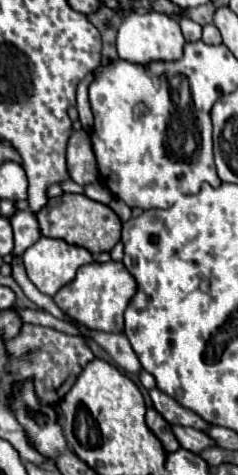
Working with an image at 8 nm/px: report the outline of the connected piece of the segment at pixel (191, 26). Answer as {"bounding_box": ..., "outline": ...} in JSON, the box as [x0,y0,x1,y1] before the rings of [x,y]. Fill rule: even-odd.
{"bounding_box":[179,18,202,42],"outline":[[[182,18],[179,25],[186,42],[195,42],[202,38],[202,26],[189,18]]]}

